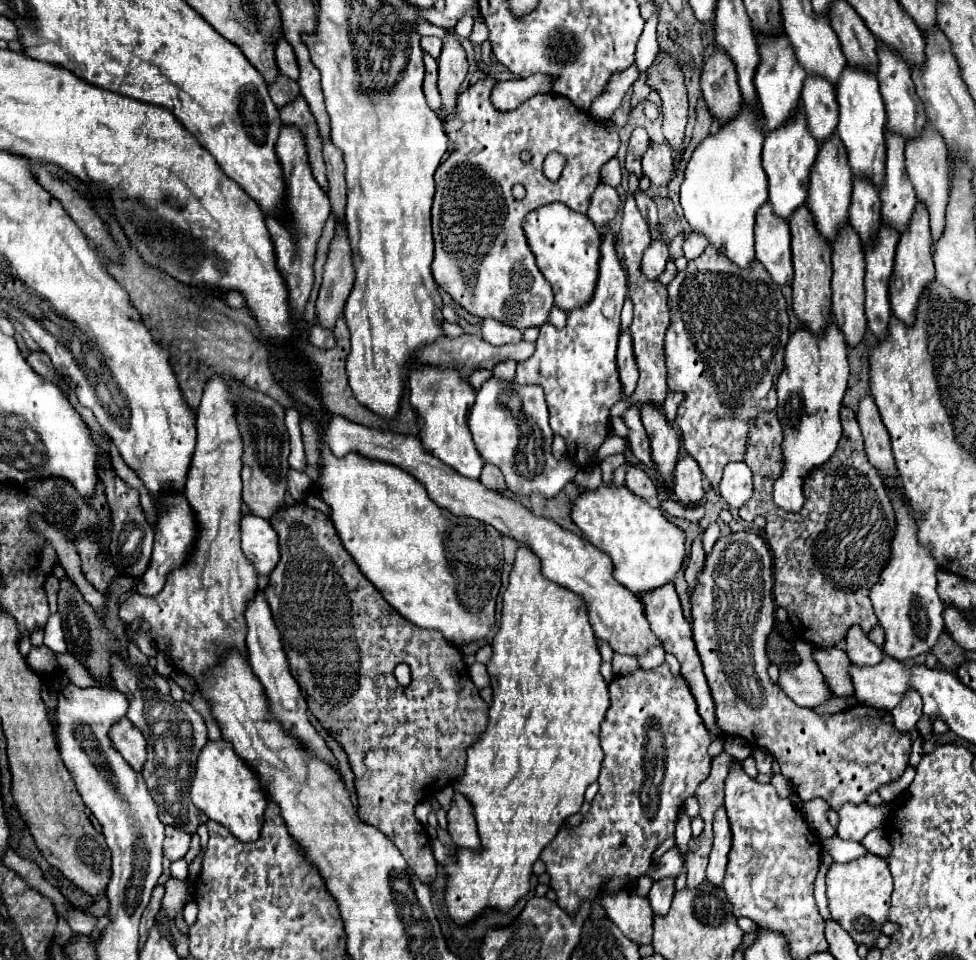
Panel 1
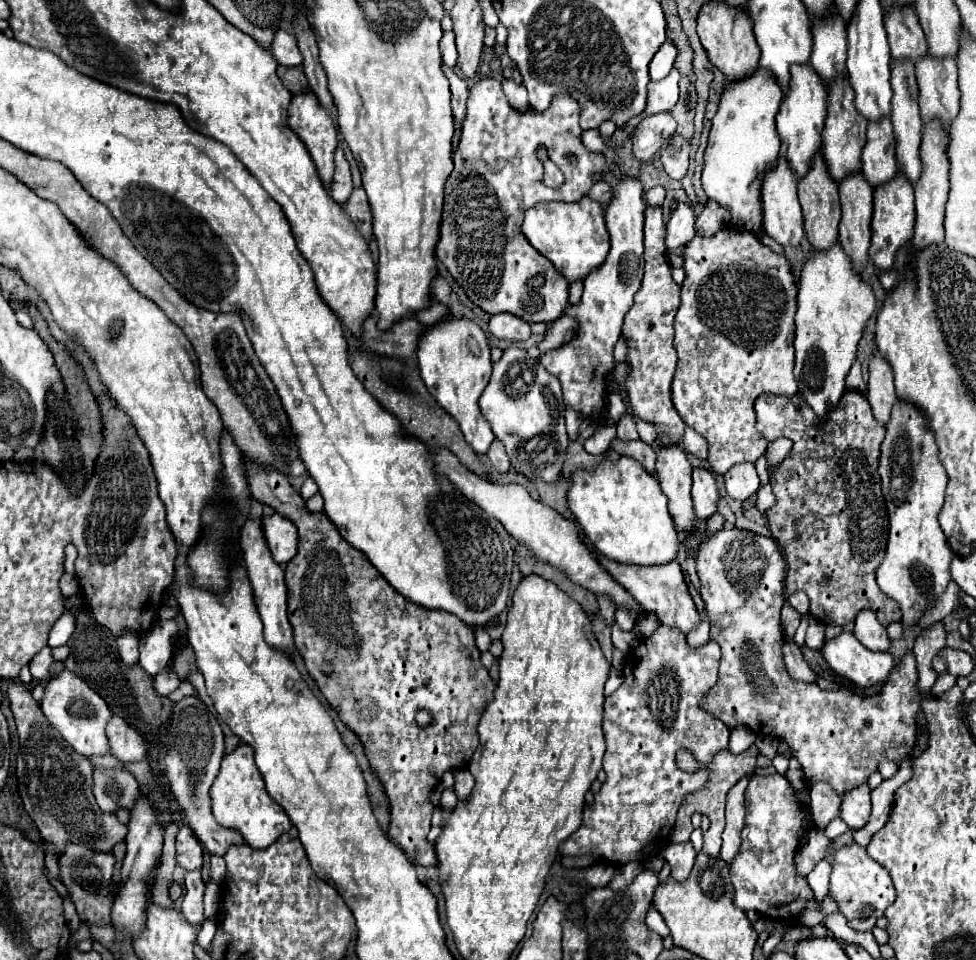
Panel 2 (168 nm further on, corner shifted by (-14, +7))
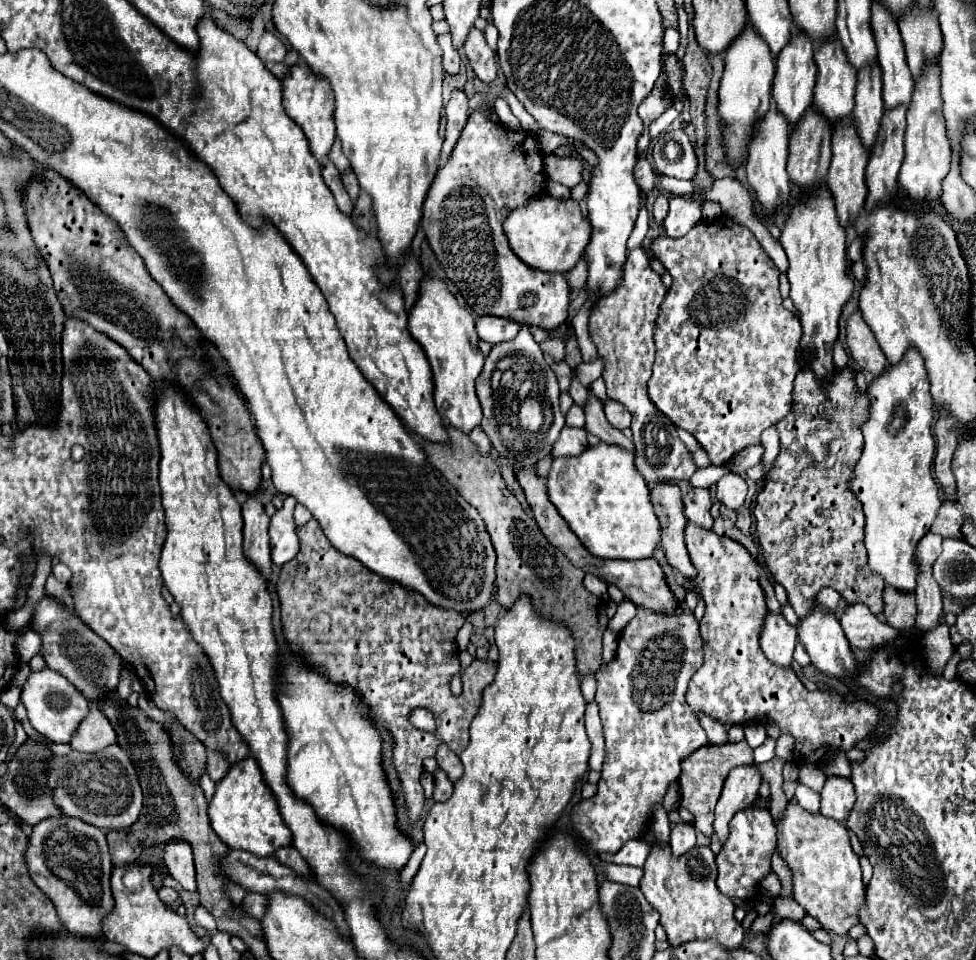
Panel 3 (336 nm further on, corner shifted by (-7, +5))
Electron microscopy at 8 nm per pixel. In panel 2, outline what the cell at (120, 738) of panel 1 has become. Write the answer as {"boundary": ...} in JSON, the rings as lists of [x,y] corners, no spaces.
{"boundary":[[[112,716],[110,724],[106,726],[106,734],[110,740],[112,756],[116,756],[122,762],[142,762],[146,758],[146,740],[126,724],[120,716]]]}

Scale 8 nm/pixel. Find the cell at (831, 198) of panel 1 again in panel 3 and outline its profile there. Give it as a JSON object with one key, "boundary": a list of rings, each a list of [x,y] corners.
{"boundary":[[[831,38],[831,42],[823,42],[815,50],[815,64],[817,64],[817,86],[813,96],[813,106],[831,122],[841,120],[843,116],[851,114],[855,106],[855,84],[857,84],[857,70],[843,58],[843,50],[839,50],[839,38]]]}

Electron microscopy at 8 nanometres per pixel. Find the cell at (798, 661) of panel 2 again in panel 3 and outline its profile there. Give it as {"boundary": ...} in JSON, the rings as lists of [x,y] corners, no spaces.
{"boundary":[[[775,612],[765,614],[765,622],[761,628],[759,644],[763,654],[777,666],[791,666],[793,648],[797,644],[797,630]]]}

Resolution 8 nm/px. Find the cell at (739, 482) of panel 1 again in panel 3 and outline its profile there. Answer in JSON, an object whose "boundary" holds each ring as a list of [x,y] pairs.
{"boundary":[[[729,472],[717,482],[717,500],[723,506],[727,506],[731,510],[737,510],[737,508],[743,506],[745,496],[747,496],[747,484],[741,476]]]}

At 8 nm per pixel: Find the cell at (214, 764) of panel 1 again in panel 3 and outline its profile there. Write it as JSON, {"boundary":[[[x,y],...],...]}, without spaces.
{"boundary":[[[253,756],[229,768],[227,776],[217,784],[217,792],[209,804],[211,826],[231,850],[245,850],[255,856],[271,856],[275,850],[291,844],[291,830],[279,814],[277,800],[265,784],[259,764]]]}

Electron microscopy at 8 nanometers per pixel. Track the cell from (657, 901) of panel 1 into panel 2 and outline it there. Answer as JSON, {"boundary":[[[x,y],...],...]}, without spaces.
{"boundary":[[[684,842],[684,844],[668,844],[664,848],[664,858],[672,866],[672,878],[678,880],[678,882],[682,882],[692,872],[696,852],[694,852],[694,848],[692,848],[690,842]]]}

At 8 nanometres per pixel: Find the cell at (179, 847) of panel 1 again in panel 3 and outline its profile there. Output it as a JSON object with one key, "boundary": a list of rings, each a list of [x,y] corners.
{"boundary":[[[169,842],[163,852],[163,862],[169,868],[169,874],[175,878],[175,882],[181,884],[183,890],[195,892],[195,866],[193,866],[193,854],[191,846],[187,842]]]}

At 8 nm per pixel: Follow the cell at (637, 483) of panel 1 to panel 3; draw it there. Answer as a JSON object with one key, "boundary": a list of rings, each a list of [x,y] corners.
{"boundary":[[[591,394],[589,400],[585,402],[583,410],[585,410],[585,418],[587,418],[585,430],[587,430],[589,434],[595,434],[599,440],[603,440],[603,442],[607,442],[607,444],[617,444],[617,446],[623,446],[625,450],[631,450],[631,452],[635,450],[633,442],[631,442],[629,438],[625,438],[619,430],[615,430],[615,428],[607,422],[605,412],[603,412],[603,402],[601,402],[599,398],[595,398],[595,396]]]}

